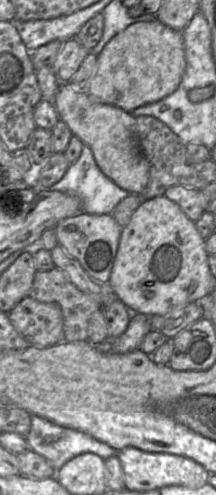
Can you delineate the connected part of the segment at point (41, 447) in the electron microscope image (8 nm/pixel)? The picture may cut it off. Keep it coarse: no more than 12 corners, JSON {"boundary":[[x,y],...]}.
{"boundary":[[31,415],[30,450],[56,472],[83,453],[119,452],[85,432]]}

